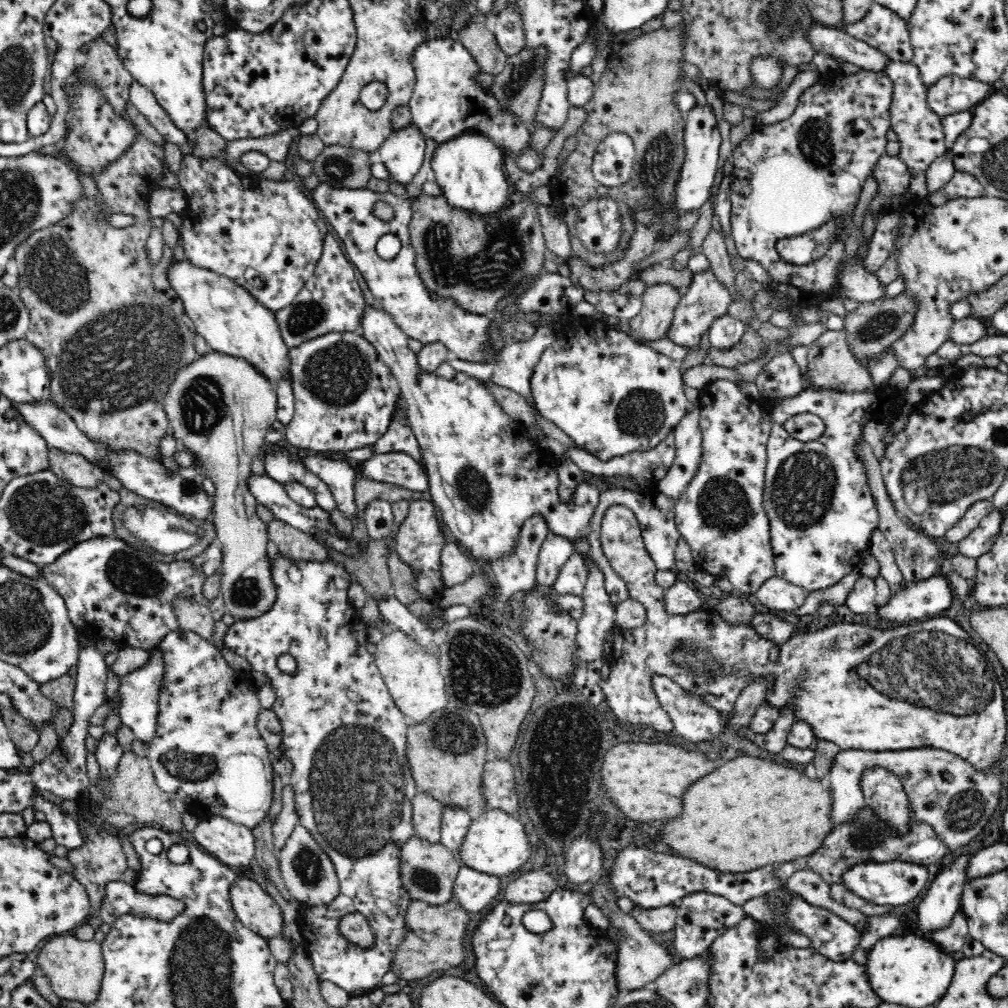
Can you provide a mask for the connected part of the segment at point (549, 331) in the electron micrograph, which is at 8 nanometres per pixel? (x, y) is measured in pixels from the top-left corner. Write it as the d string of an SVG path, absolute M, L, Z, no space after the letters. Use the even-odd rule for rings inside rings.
M543 326L539 328L529 340L505 345L504 348L501 349L502 354L500 354L500 360L498 360L496 364L486 364L486 366L485 364L473 364L466 360L454 358L452 354L447 355L445 362L450 364L458 373L466 373L470 377L479 378L479 380L487 380L498 386L504 386L514 392L519 392L524 398L527 398L529 405L534 408L534 401L532 401L532 397L530 397L530 381L528 381L528 378L532 375L534 366L538 364L542 352L546 351L546 346L550 346L556 338L557 327Z

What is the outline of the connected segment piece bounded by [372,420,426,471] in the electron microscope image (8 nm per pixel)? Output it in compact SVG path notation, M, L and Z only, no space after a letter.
M392 420L388 432L372 445L372 455L384 453L406 453L426 471L420 445L407 420Z

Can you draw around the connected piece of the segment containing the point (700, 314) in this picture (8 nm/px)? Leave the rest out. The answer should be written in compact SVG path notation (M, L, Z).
M712 271L705 273L693 273L692 286L682 296L672 322L672 328L668 332L667 339L680 346L694 346L700 342L702 334L709 330L712 322L720 316L727 315L728 306L733 303L731 295L722 283L714 279Z

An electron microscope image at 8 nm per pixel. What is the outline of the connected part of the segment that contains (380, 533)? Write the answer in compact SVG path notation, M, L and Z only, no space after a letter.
M373 500L366 504L363 514L370 538L384 539L386 534L396 532L398 520L391 505L391 502L384 500Z

